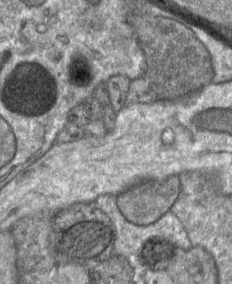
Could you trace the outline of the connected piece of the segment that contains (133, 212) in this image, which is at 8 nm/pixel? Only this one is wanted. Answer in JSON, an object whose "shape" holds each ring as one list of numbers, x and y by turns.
{"shape":[[179,175,143,181,117,196,117,206,133,224,145,226,168,212,180,192]]}

